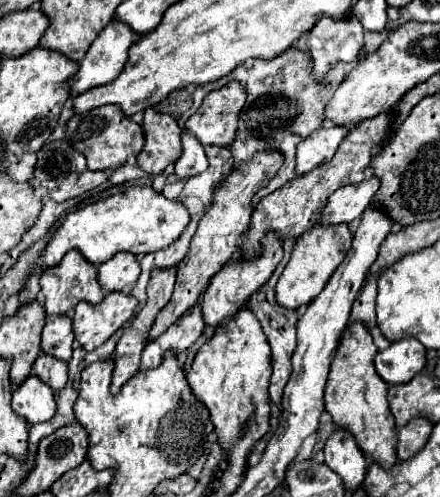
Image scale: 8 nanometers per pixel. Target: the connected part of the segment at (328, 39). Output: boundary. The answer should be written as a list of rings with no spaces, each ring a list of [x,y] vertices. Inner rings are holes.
[[[323,17],[309,31],[309,53],[313,55],[313,73],[317,79],[339,61],[353,61],[363,47],[363,27],[357,19]]]

